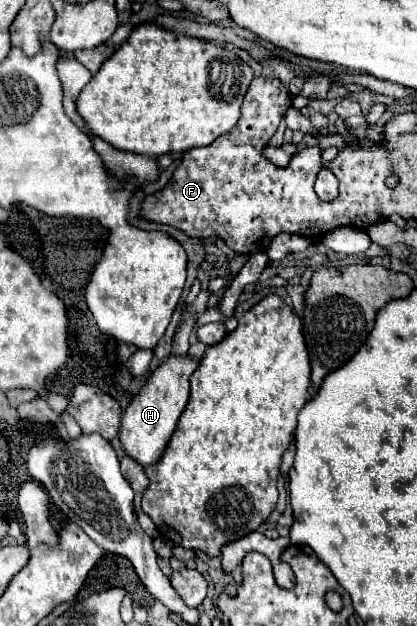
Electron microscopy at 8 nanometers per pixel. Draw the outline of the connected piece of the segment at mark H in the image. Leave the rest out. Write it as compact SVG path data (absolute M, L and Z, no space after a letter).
M168 357L146 381L140 393L132 399L122 415L122 429L120 429L120 445L128 457L138 461L140 465L148 467L160 461L174 429L178 417L182 415L188 395L190 395L190 375L194 373L198 361L188 357Z

